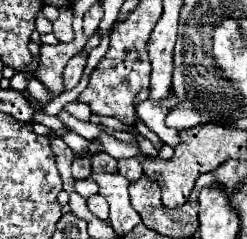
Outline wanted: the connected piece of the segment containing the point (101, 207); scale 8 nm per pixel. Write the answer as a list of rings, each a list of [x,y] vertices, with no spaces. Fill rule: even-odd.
[[[100,194],[90,196],[86,202],[88,202],[88,208],[90,208],[90,212],[94,216],[98,216],[100,220],[106,220],[108,218],[108,202]]]

